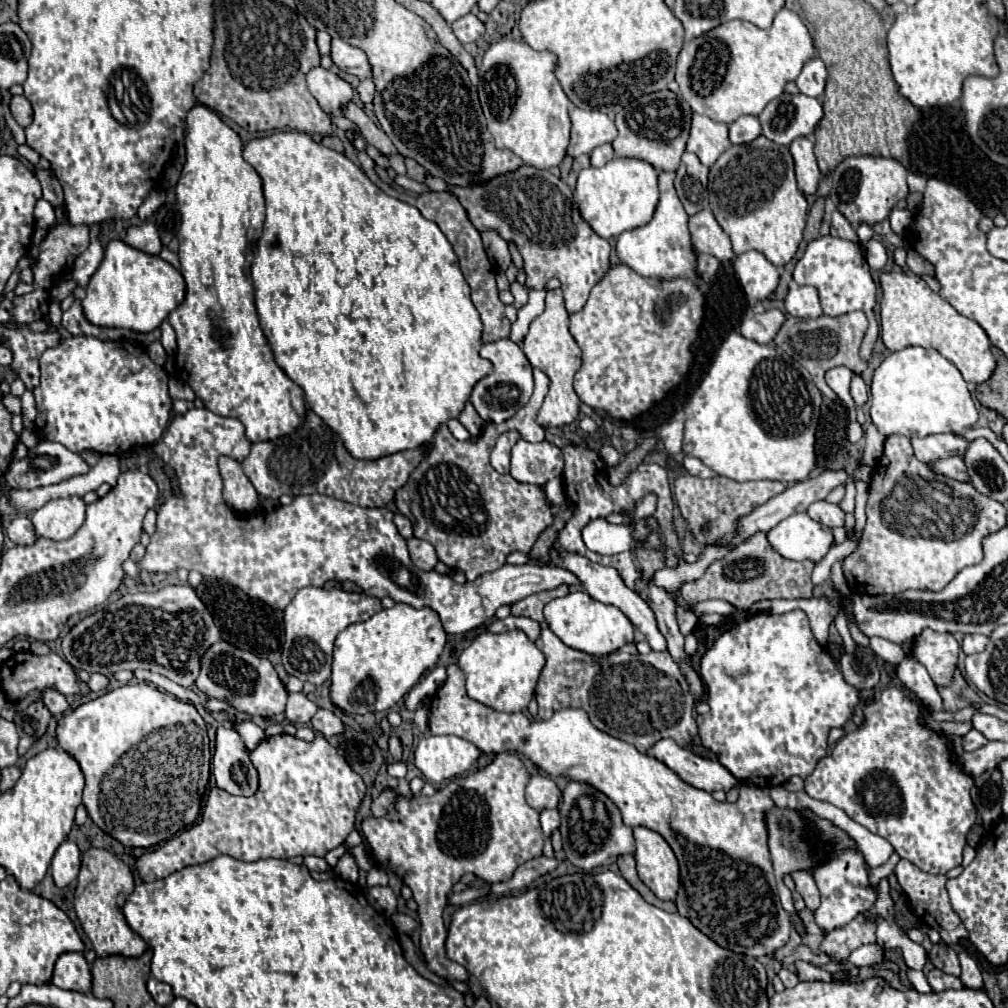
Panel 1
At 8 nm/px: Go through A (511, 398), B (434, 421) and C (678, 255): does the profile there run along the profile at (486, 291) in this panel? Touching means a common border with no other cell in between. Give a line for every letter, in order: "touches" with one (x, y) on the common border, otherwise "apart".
A: touches (495, 340)
B: touches (445, 238)
C: apart

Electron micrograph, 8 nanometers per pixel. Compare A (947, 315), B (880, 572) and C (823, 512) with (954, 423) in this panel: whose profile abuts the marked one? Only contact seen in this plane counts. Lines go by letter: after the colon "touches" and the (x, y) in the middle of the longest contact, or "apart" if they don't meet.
A: touches (941, 354)
B: touches (898, 434)
C: apart

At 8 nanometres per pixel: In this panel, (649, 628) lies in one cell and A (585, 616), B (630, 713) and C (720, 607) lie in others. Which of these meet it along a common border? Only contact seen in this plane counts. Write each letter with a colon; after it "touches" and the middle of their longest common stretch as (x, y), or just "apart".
A: touches (609, 604)
B: touches (658, 651)
C: apart

